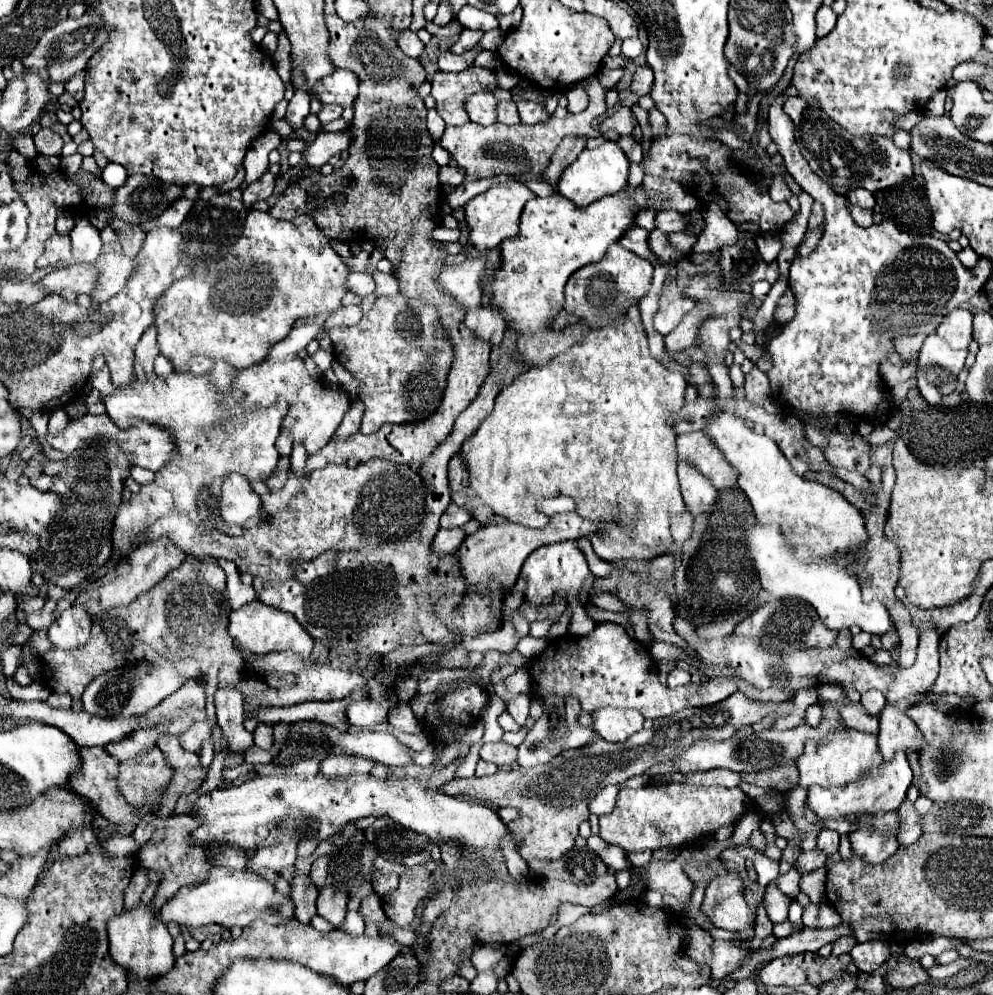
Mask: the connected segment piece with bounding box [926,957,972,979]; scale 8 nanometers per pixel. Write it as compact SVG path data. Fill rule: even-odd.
M960 957L960 959L954 961L954 963L948 963L948 965L935 965L934 967L928 968L926 971L932 979L944 979L944 977L950 977L950 975L958 973L960 969L970 967L970 965L972 965L970 959Z

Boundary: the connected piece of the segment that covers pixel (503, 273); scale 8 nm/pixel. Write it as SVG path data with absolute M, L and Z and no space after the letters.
M626 185L618 195L602 197L588 207L576 207L570 199L554 193L550 197L534 197L526 203L520 217L520 233L500 243L502 267L494 275L492 305L510 321L510 329L526 333L544 333L550 329L552 317L562 309L564 285L574 271L584 265L598 263L606 249L636 225L636 213L642 209L658 211L664 199L642 185Z

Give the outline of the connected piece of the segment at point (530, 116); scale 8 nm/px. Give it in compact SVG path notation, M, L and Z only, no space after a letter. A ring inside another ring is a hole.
M526 99L518 101L518 113L520 113L520 123L528 123L528 125L544 121L544 119L550 117L546 113L544 105L538 105L538 103L532 103L532 101L526 101Z

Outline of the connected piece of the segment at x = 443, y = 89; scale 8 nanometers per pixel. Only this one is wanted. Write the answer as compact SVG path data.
M468 67L460 73L438 73L432 81L432 97L446 125L464 125L468 121L464 101L482 89L496 89L494 71Z

